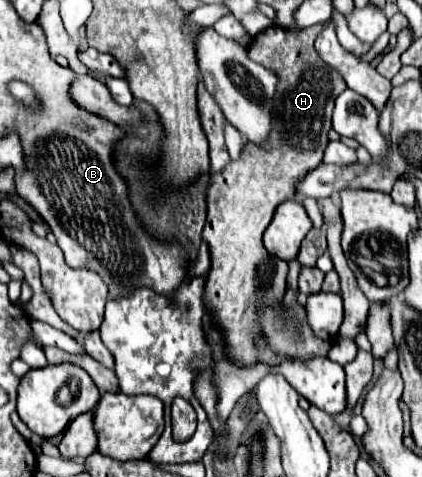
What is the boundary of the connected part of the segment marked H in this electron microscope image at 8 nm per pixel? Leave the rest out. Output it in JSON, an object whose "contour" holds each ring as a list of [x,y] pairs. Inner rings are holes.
{"contour":[[[271,25],[267,27],[263,33],[255,35],[253,41],[249,43],[249,49],[247,49],[247,57],[253,59],[255,63],[261,63],[263,67],[269,67],[271,71],[275,71],[275,75],[279,77],[279,83],[277,83],[277,91],[275,91],[275,97],[273,97],[273,111],[271,111],[271,133],[267,137],[267,141],[263,145],[257,145],[257,143],[247,143],[239,155],[237,161],[229,161],[225,165],[223,171],[219,173],[211,173],[211,179],[209,179],[209,187],[207,187],[207,223],[205,223],[205,229],[203,229],[203,239],[209,243],[209,249],[211,249],[211,271],[209,271],[209,277],[207,277],[207,283],[205,283],[205,291],[203,291],[203,303],[205,307],[209,309],[209,313],[215,317],[215,321],[221,325],[223,329],[223,335],[227,339],[227,347],[223,349],[225,351],[225,357],[229,359],[229,363],[233,365],[239,365],[243,363],[243,367],[253,367],[257,363],[257,349],[255,349],[255,339],[261,337],[261,331],[259,331],[259,317],[257,317],[257,311],[279,301],[283,297],[283,291],[287,287],[287,263],[283,263],[281,259],[273,257],[267,253],[267,249],[263,247],[263,233],[267,229],[267,225],[271,223],[271,217],[273,217],[273,211],[275,207],[281,203],[281,201],[287,201],[287,199],[293,199],[295,197],[295,191],[297,191],[297,183],[299,179],[303,179],[303,175],[307,175],[309,171],[313,171],[321,159],[323,159],[323,151],[329,143],[327,139],[327,133],[331,129],[331,113],[333,113],[333,101],[335,97],[347,87],[343,77],[339,77],[339,73],[335,69],[331,69],[327,63],[323,63],[313,47],[313,41],[315,37],[319,35],[319,31],[323,29],[323,25],[313,25],[313,27],[307,27],[303,31],[289,31],[289,29],[283,29],[283,27],[277,27],[277,25]]]}

